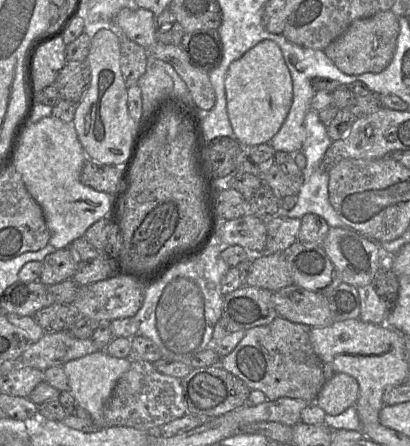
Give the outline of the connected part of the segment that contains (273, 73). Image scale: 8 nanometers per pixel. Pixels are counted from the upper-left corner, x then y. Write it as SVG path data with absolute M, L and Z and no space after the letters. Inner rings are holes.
M271 40L253 46L229 65L224 86L235 139L250 146L269 143L282 127L293 102L292 78L279 47Z

